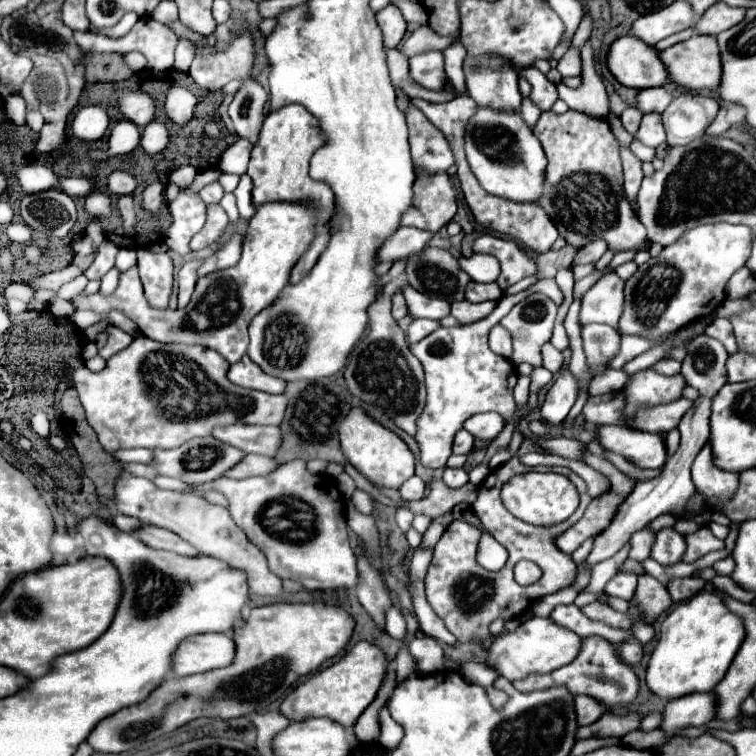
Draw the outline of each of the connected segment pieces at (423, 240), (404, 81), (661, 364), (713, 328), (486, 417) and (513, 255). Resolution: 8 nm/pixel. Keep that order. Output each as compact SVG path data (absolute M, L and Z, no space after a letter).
M400 227L378 251L380 261L396 261L410 253L420 253L434 233L414 227Z
M386 49L386 63L388 63L388 69L390 69L392 83L396 87L402 87L410 97L426 99L426 101L432 101L432 103L444 103L444 101L450 101L450 99L456 97L454 91L444 89L442 93L436 93L436 91L428 91L428 89L416 85L408 75L408 59L398 49Z
M662 359L651 368L664 375L674 375L680 372L681 362L675 359Z
M714 319L708 329L706 329L708 337L714 337L718 341L722 341L722 345L726 347L728 355L734 355L738 351L736 341L734 341L734 333L732 333L732 325L728 319Z
M478 413L464 423L464 429L468 429L476 439L492 441L504 429L504 421L498 417L498 413Z
M484 233L474 241L474 253L490 253L498 259L501 273L496 282L501 289L508 289L520 279L536 273L534 261L528 259L524 249L520 249L514 241L508 239L498 239Z

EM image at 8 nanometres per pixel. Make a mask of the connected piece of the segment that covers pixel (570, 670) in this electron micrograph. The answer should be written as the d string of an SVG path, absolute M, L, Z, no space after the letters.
M586 637L582 639L580 645L580 653L578 659L574 659L570 665L564 665L552 673L546 675L534 675L532 679L522 679L522 681L514 681L514 687L522 693L532 693L532 691L542 691L542 689L552 689L552 687L568 687L568 691L572 695L588 695L594 697L596 701L600 701L608 711L614 711L616 707L626 707L630 705L640 689L638 677L632 671L632 667L628 663L624 663L616 651L616 647L602 639L602 637Z

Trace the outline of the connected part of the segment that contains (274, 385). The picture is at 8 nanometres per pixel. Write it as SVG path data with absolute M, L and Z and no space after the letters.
M246 355L230 367L228 379L234 385L246 387L246 389L258 389L264 393L284 393L284 389L286 389L286 383L282 379L262 373L262 369L258 369L258 365L254 365L250 361L250 357L246 357Z

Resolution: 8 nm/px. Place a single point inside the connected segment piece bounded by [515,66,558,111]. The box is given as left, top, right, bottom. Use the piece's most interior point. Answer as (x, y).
(544, 93)

